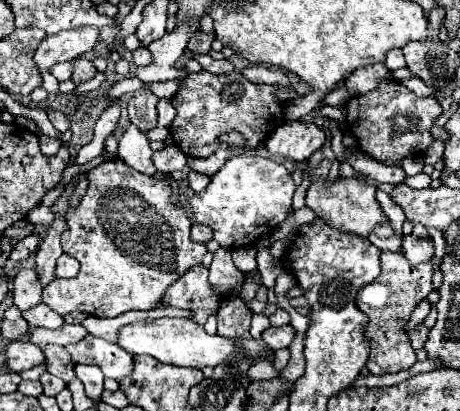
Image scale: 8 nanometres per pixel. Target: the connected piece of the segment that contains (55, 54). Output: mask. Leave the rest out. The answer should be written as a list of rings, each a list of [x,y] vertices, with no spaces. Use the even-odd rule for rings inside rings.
[[[79,28],[79,30],[71,30],[71,32],[61,32],[61,34],[55,34],[55,36],[47,36],[33,60],[35,60],[35,66],[43,78],[41,82],[41,88],[45,88],[49,94],[57,92],[57,78],[51,74],[51,66],[59,64],[59,62],[67,62],[67,60],[75,60],[79,58],[81,54],[89,52],[95,42],[99,40],[99,28]]]

